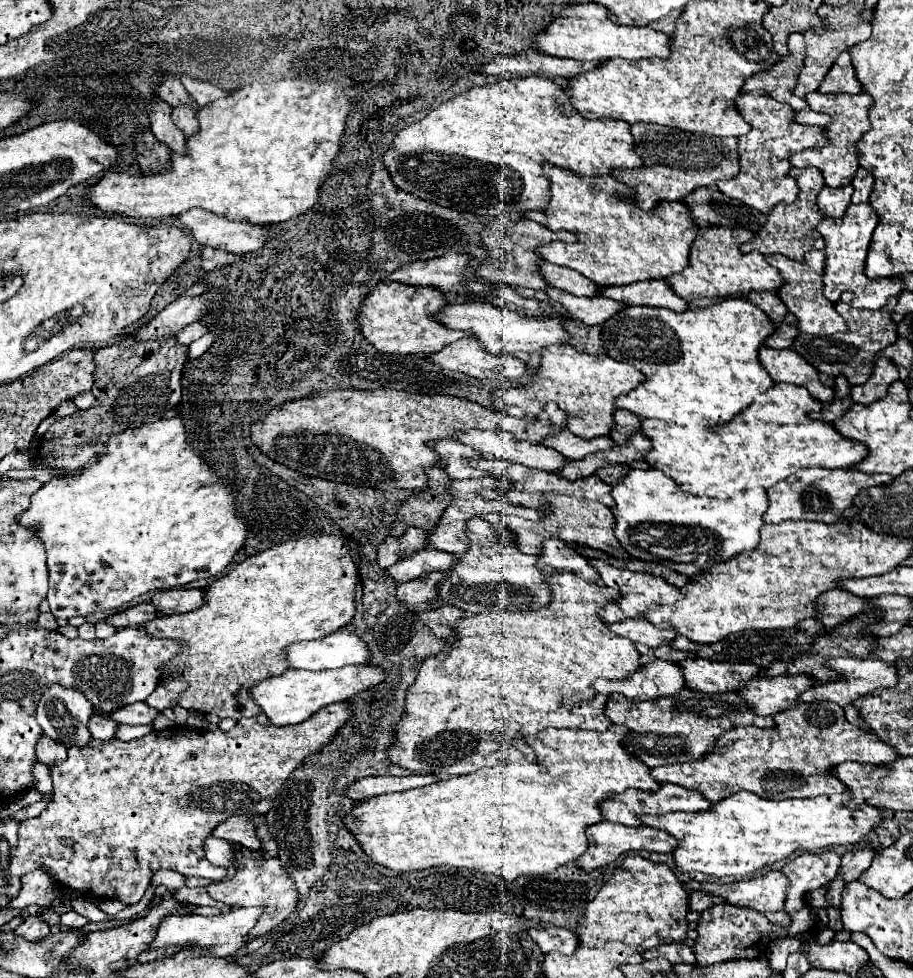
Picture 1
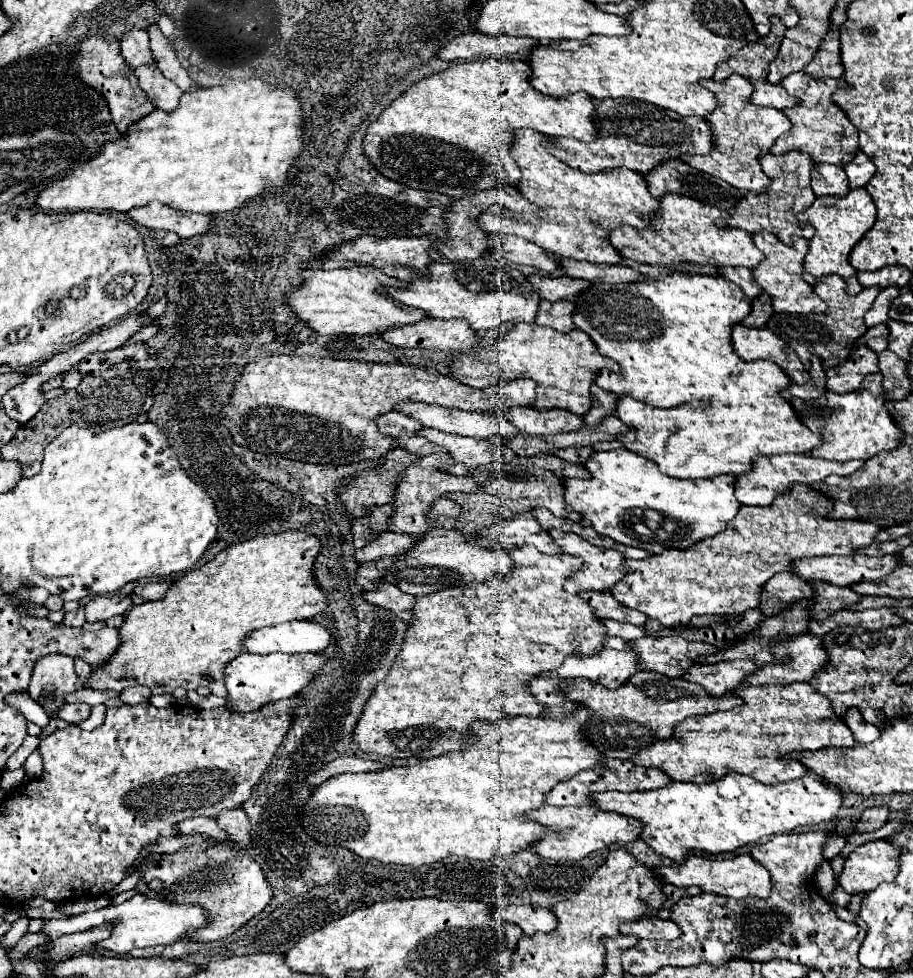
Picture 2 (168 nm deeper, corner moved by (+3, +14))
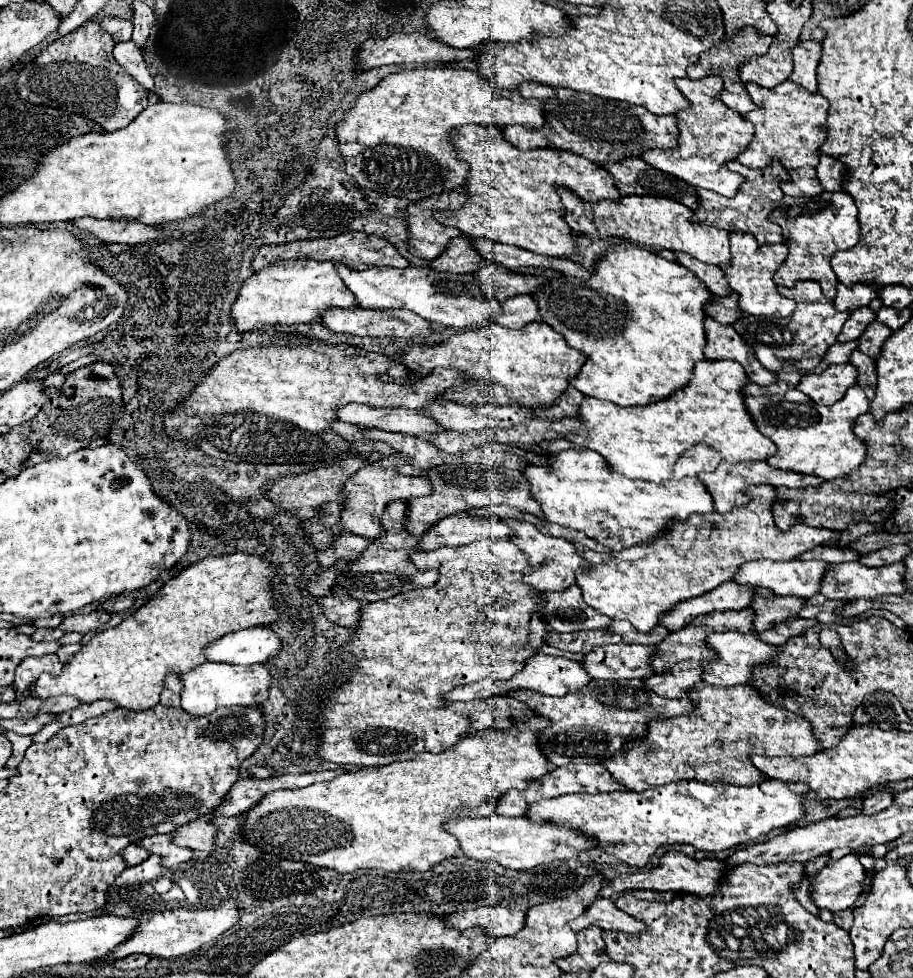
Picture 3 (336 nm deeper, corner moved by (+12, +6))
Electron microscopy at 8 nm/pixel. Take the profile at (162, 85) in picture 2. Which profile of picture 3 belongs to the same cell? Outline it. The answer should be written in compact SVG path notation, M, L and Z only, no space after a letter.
M126 41L126 43L116 43L114 47L114 59L118 61L118 65L122 65L122 69L126 69L126 73L130 73L146 91L148 95L156 97L154 89L154 79L144 63L144 57L142 57L142 51L132 43L132 41Z

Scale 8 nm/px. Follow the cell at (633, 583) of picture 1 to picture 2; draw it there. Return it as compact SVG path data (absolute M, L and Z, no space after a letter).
M549 529L549 535L563 553L571 553L571 557L579 561L579 565L571 569L571 574L581 565L581 569L571 575L569 589L607 591L611 585L623 579L623 573L627 573L627 567L623 565L623 555L615 549L595 547L583 537L575 533L565 533L561 529Z

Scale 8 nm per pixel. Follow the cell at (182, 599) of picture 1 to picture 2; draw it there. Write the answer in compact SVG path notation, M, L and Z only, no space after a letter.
M157 581L157 583L139 583L133 593L139 595L141 599L145 601L157 601L157 599L163 599L165 591L169 589L169 583L167 581Z

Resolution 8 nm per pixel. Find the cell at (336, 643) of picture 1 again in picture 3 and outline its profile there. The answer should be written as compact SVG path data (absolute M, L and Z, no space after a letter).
M250 627L228 633L206 649L208 661L256 665L274 659L282 649L282 639L270 627Z

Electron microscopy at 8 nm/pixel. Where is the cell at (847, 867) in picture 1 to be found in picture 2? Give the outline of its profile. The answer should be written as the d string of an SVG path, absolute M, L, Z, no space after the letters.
M875 805L875 807L869 807L869 809L863 811L863 817L855 823L855 829L863 831L863 833L869 833L869 831L875 831L875 829L883 827L887 819L889 819L889 807Z

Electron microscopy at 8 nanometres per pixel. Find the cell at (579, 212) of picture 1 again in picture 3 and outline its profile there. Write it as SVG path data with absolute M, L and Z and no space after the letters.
M464 125L458 129L458 135L454 137L454 147L458 151L458 157L470 165L470 177L466 181L468 189L468 201L458 211L440 211L434 213L434 217L446 225L456 227L464 235L474 239L490 239L512 247L522 247L538 255L548 257L562 257L568 259L576 253L576 239L566 225L562 213L562 199L558 193L558 187L570 189L586 203L598 203L602 199L620 201L618 187L614 187L614 179L606 169L600 165L594 165L586 161L584 157L578 157L574 153L566 153L562 149L536 149L536 151L520 151L512 143L508 143L502 137L500 127L480 127L480 125Z

